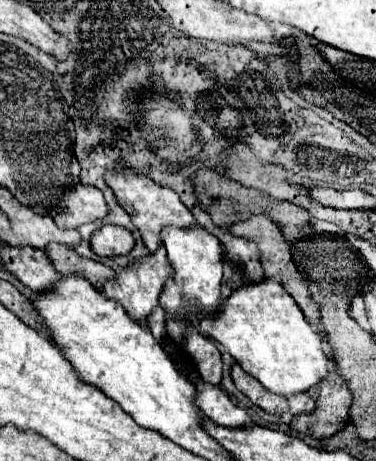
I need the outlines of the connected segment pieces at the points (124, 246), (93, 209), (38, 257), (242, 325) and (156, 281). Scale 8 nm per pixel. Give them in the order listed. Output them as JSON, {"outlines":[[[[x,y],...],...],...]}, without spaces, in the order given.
{"outlines":[[[[103,224],[91,236],[91,250],[97,256],[117,256],[127,254],[135,246],[131,232],[123,226]]],[[[79,182],[65,196],[65,206],[57,210],[57,214],[63,215],[56,215],[54,221],[59,228],[75,229],[85,222],[99,222],[107,216],[107,210],[101,190]]],[[[1,242],[1,264],[33,292],[43,292],[53,286],[57,278],[61,278],[45,252],[29,250],[29,246],[9,246]]],[[[263,278],[257,284],[235,290],[215,314],[199,314],[201,332],[223,344],[235,362],[257,378],[267,390],[281,396],[307,392],[327,376],[329,358],[323,352],[321,336],[305,320],[301,308],[277,278]]],[[[161,244],[155,252],[143,256],[143,258],[137,258],[133,264],[121,268],[113,280],[105,282],[101,292],[107,298],[113,298],[115,302],[119,302],[129,312],[129,316],[133,320],[137,320],[141,324],[147,324],[147,316],[159,304],[159,294],[161,294],[161,290],[165,286],[165,280],[171,274],[173,274],[173,268],[169,266],[169,260],[167,260],[167,254],[165,254],[165,246]]]]}

